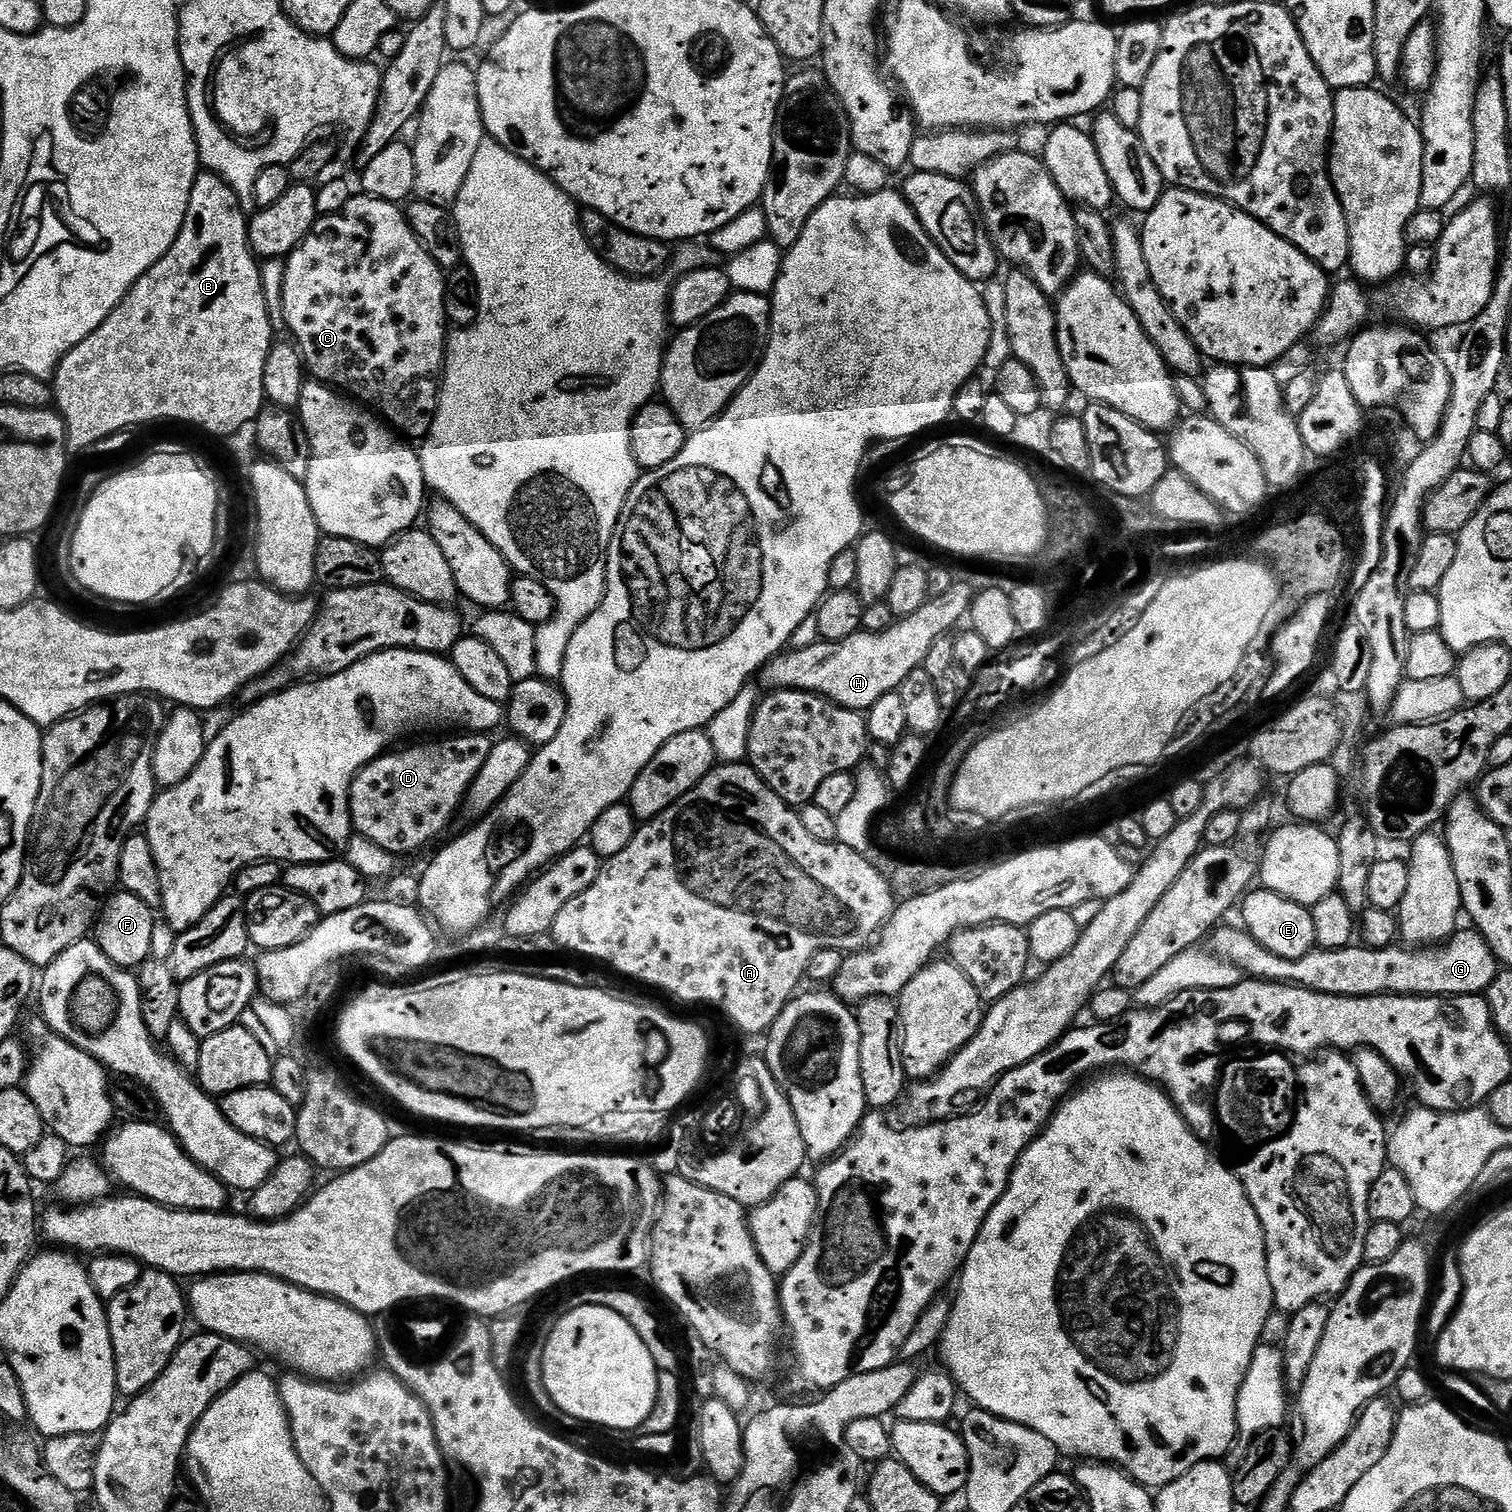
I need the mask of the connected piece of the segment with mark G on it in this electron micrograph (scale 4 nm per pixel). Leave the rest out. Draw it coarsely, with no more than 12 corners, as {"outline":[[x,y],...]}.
{"outline":[[1475,930],[1443,946],[1270,954],[1211,933],[1245,977],[1339,996],[1478,996],[1498,965]]}

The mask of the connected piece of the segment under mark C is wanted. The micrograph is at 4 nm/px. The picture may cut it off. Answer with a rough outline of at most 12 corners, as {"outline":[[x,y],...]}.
{"outline":[[353,195],[284,260],[307,375],[401,437],[436,417],[445,269]]}

